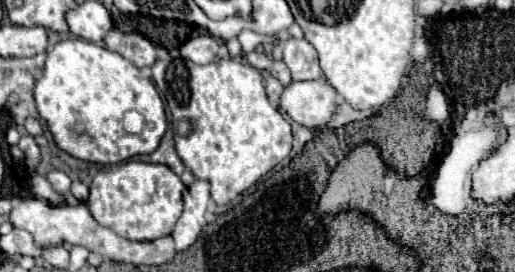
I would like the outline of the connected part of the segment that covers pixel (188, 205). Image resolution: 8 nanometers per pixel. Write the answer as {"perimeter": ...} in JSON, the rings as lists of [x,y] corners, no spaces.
{"perimeter":[[[197,179],[195,183],[191,183],[187,187],[183,199],[185,199],[183,215],[179,217],[179,221],[175,225],[175,231],[171,233],[177,251],[183,251],[189,245],[193,245],[197,241],[199,233],[203,231],[203,227],[207,225],[205,211],[207,211],[207,205],[211,201],[209,183]]]}

